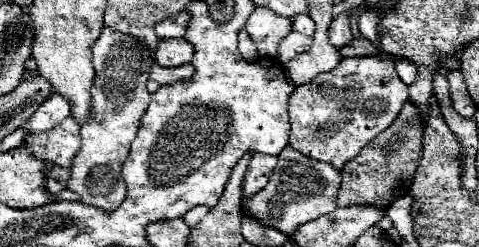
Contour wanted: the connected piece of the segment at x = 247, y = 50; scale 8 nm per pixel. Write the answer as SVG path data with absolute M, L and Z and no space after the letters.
M245 30L239 32L239 44L237 44L237 48L239 48L239 52L241 52L249 62L255 62L255 60L259 58L257 48L253 46L253 42L249 40L249 34L247 34Z

